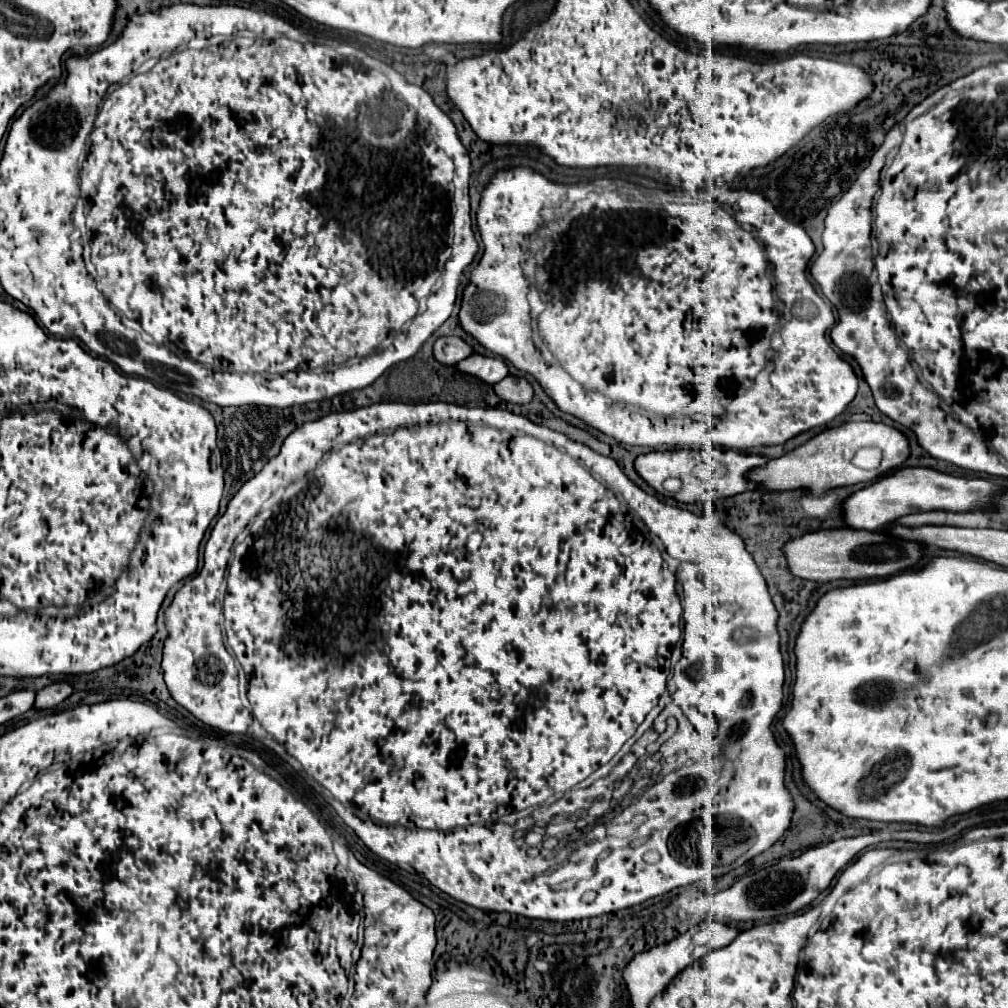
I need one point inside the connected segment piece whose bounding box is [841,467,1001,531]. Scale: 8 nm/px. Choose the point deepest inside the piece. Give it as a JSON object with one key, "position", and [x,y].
{"position":[909,489]}

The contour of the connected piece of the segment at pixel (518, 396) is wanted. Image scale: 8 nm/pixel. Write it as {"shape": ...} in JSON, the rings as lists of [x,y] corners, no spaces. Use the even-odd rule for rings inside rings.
{"shape":[[[507,375],[505,379],[501,379],[499,383],[493,385],[493,391],[499,399],[509,401],[509,403],[523,405],[523,403],[531,403],[531,399],[533,399],[533,387],[523,377]]]}

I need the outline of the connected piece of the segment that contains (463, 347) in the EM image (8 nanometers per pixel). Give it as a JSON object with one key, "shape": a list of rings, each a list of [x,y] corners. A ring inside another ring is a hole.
{"shape":[[[439,337],[433,343],[433,357],[443,365],[455,365],[471,353],[473,349],[461,337]]]}

